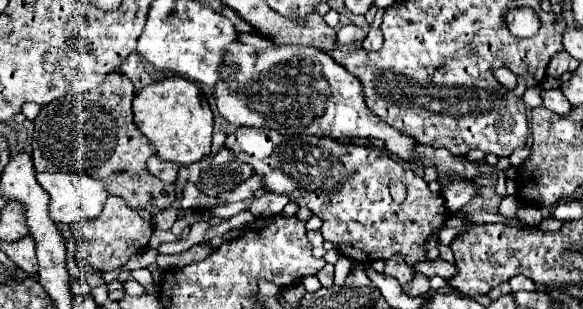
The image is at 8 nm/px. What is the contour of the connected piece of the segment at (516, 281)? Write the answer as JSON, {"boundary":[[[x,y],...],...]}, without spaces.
{"boundary":[[[518,275],[518,277],[512,277],[510,279],[510,285],[512,285],[512,291],[518,293],[518,291],[534,291],[536,285],[532,279],[524,277],[524,275]]]}

